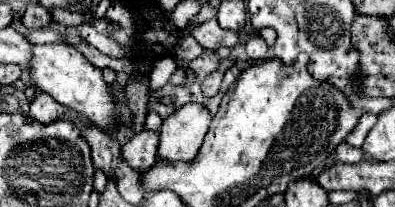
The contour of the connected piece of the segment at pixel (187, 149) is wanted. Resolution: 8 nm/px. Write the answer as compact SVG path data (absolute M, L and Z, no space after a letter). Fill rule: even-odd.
M188 103L172 113L162 123L158 159L164 161L192 161L210 127L210 113L200 103Z

